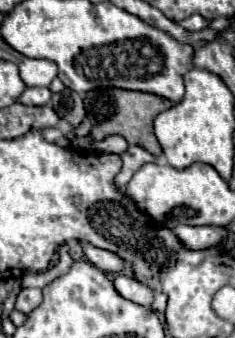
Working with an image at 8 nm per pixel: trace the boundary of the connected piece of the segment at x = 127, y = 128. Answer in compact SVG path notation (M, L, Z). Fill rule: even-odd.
M104 88L98 92L88 92L86 94L86 110L90 116L94 116L94 126L90 130L88 136L84 138L74 138L72 146L78 150L88 150L92 142L96 140L104 140L110 134L120 134L128 140L128 144L138 144L142 148L146 148L150 154L160 156L162 148L154 136L154 128L152 128L152 120L156 114L160 114L162 110L168 110L172 106L170 100L156 96L156 94L148 94L148 92L134 92L134 90L122 90L122 88Z

